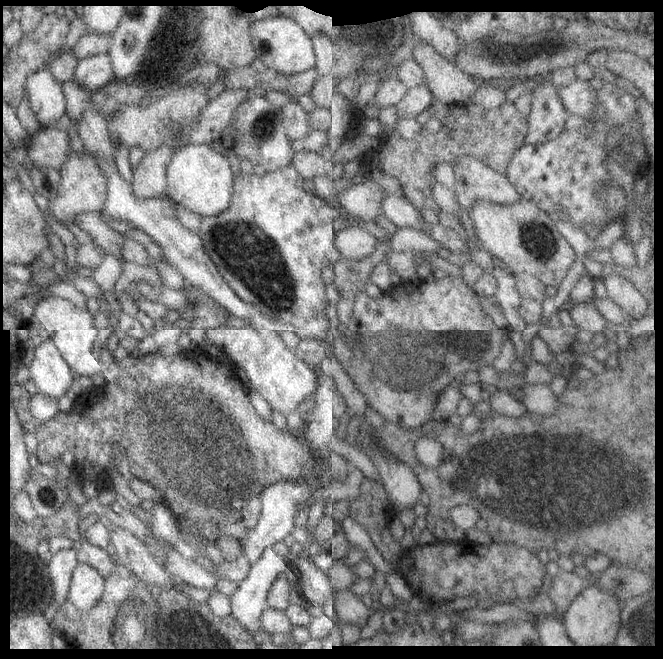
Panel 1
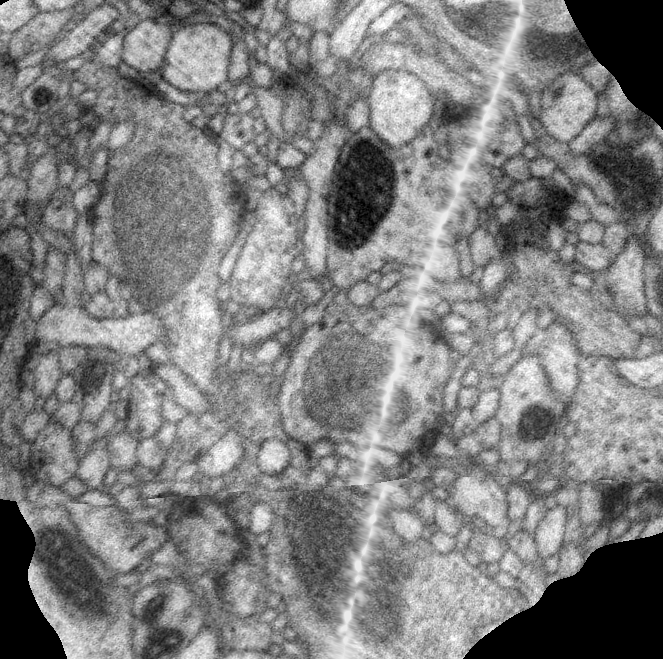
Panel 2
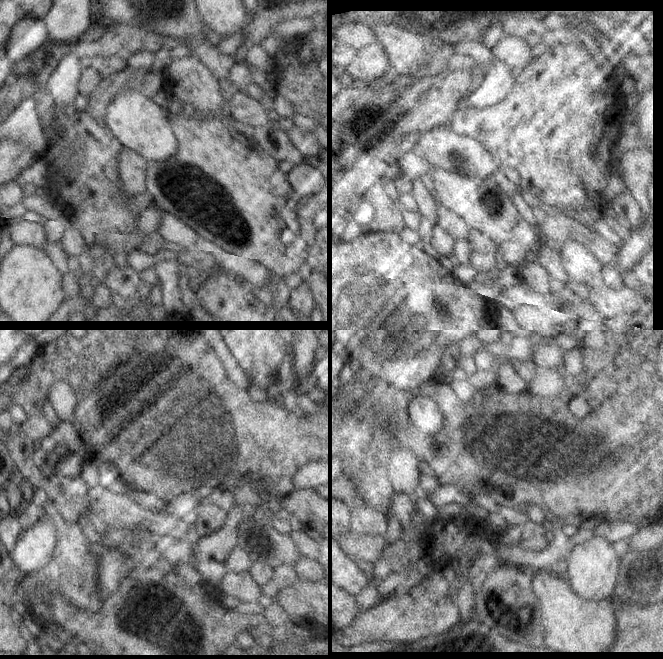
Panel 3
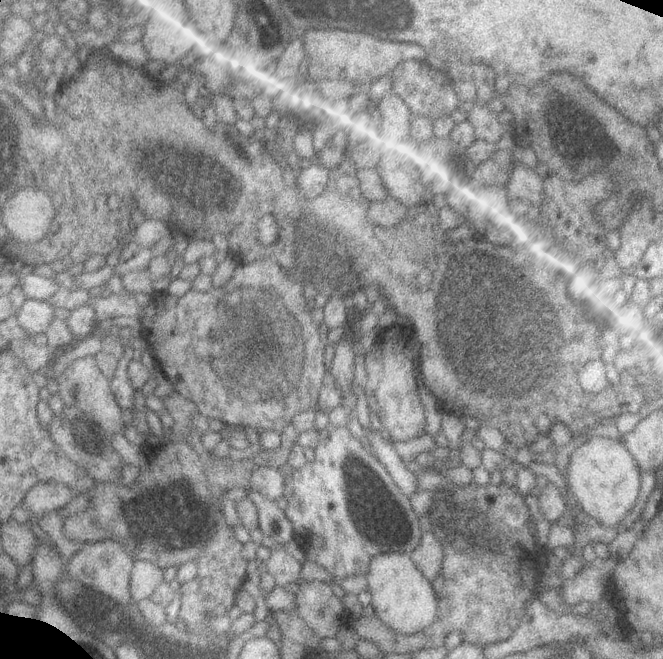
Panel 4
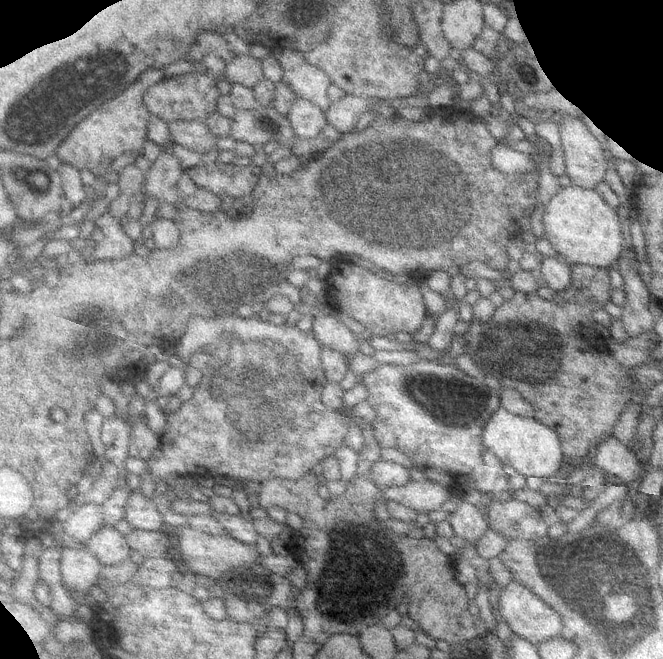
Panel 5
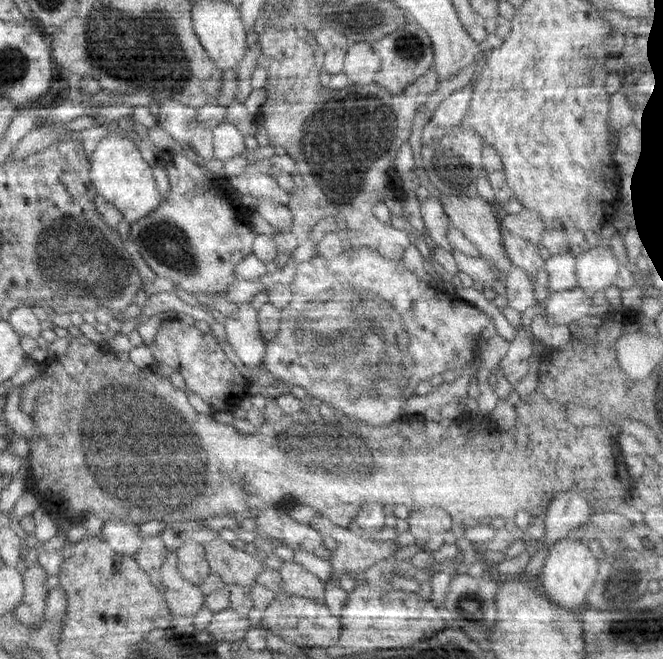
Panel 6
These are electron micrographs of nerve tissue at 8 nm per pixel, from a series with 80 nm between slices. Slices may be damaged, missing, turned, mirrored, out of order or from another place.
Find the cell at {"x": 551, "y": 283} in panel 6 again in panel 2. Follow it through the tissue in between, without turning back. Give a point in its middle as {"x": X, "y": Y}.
{"x": 547, "y": 539}

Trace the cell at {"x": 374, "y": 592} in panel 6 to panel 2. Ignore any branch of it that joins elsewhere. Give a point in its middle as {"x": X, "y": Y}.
{"x": 123, "y": 545}

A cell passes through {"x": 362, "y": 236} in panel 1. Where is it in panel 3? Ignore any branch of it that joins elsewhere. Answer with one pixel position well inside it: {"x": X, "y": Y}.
{"x": 304, "y": 180}

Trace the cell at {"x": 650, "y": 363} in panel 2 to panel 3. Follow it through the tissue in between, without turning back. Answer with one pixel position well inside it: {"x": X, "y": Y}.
{"x": 497, "y": 80}

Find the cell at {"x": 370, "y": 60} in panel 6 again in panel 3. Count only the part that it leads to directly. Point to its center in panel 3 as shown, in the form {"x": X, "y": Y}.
{"x": 368, "y": 64}

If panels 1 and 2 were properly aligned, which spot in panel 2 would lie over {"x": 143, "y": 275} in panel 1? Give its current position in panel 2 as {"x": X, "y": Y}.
{"x": 290, "y": 110}

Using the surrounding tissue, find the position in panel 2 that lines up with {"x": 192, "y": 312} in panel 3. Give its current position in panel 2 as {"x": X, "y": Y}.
{"x": 252, "y": 201}

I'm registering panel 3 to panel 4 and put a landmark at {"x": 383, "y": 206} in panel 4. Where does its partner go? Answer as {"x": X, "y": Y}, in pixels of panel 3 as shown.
{"x": 321, "y": 479}

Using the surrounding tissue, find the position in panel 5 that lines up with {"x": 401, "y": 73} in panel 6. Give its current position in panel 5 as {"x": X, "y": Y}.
{"x": 334, "y": 653}

